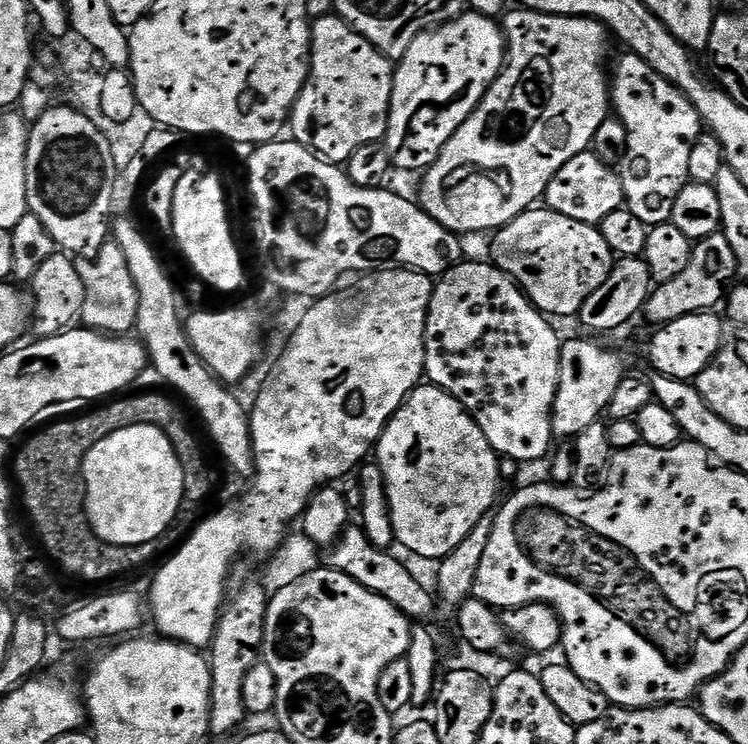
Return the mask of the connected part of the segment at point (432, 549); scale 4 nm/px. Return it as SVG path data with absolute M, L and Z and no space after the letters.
M431 382L417 386L404 399L404 405L388 419L384 433L376 441L374 460L380 465L386 482L396 544L424 560L439 562L449 556L458 542L478 526L481 518L497 507L501 457L497 456L490 442L486 442L486 434L482 434L471 414L449 392L443 392Z

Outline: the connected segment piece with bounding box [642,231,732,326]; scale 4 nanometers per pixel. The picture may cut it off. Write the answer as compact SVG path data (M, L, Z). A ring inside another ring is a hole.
M715 232L710 238L695 241L692 249L692 261L682 270L682 274L670 278L670 282L656 284L648 293L648 300L642 309L643 319L648 319L652 326L669 324L674 318L686 318L686 314L698 314L715 309L716 303L726 296L724 271L729 271L732 253L727 251L728 243L723 232Z

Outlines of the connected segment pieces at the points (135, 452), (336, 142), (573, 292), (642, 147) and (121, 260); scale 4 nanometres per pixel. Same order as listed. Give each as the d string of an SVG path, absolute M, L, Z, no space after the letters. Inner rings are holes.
M126 426L126 430L118 430L110 434L110 438L102 438L102 442L86 454L82 483L88 525L106 544L129 548L151 540L159 541L160 535L175 522L176 516L181 515L180 504L184 500L182 462L178 462L178 454L170 438L154 426Z
M335 14L315 17L311 26L312 61L308 64L308 81L292 107L290 136L321 160L344 166L358 146L385 139L394 64Z
M533 206L492 236L491 263L516 283L539 312L552 318L575 317L582 310L582 302L586 302L586 298L590 298L610 274L614 254L610 246L606 246L606 238L602 238L597 225L574 222L574 218L566 218L566 214L553 212L547 206Z
M631 54L624 57L613 67L610 72L610 104L615 115L626 126L628 145L626 146L626 158L619 165L618 171L622 190L624 191L624 203L643 224L667 224L671 221L674 210L674 198L682 194L682 190L690 183L688 171L690 170L690 150L694 142L702 135L702 121L696 113L696 107L684 97L683 92L678 91L672 83L662 74L658 74L642 58Z
M114 242L106 243L102 250L90 261L87 261L79 269L80 278L84 283L84 301L80 307L79 319L83 327L93 329L105 334L128 334L128 332L137 327L138 317L140 315L140 299L136 294L134 278L130 274L130 266L126 266L126 254L122 254L122 246Z

